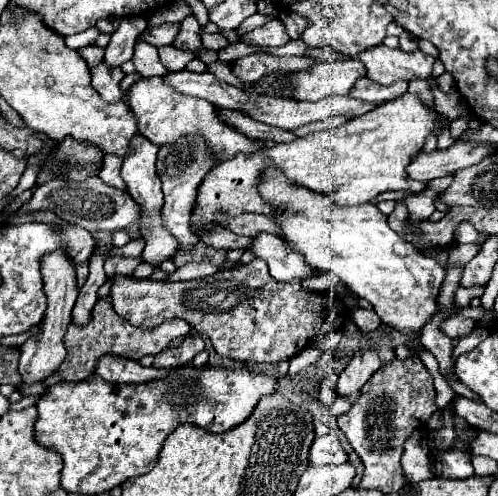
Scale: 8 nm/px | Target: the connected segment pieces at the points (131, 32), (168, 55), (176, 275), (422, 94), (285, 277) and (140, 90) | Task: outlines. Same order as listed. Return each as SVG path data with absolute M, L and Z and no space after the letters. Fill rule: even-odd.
M124 17L120 27L112 33L112 39L106 47L106 57L104 63L108 67L120 67L124 61L132 59L134 53L134 43L138 39L138 33L146 29L146 19L144 17Z
M174 45L170 47L160 47L158 49L160 53L160 61L166 69L170 71L180 71L180 69L186 69L186 65L198 57L198 51L188 51L188 49L178 49Z
M187 263L175 272L169 275L166 282L188 281L193 279L201 279L208 275L216 273L220 270L220 266L214 266L207 263Z
M413 80L408 84L408 92L414 93L422 99L423 103L426 103L428 107L435 108L434 96L430 90L429 84L425 80Z
M258 233L250 237L250 247L256 257L264 259L268 263L270 275L276 281L292 281L292 279L304 279L314 275L314 269L302 261L300 253L294 253L288 249L288 245L272 233Z
M160 77L140 79L138 83L134 83L130 87L130 97L132 97L130 109L138 121L138 131L158 147L172 145L174 141L178 141L180 137L186 137L186 135L198 135L206 141L206 147L212 151L214 167L220 165L220 161L228 161L228 159L236 157L238 153L250 155L254 151L264 149L264 143L260 139L250 139L246 135L242 135L240 131L232 129L230 125L222 123L216 113L216 107L210 105L206 99L182 95L182 93L170 89L168 85L162 85Z

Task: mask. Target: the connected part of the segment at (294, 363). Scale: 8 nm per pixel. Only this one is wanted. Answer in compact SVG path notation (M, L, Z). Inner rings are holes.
M306 347L306 349L302 349L298 355L294 355L292 359L290 359L290 377L294 379L296 377L296 373L300 373L302 369L306 369L308 365L312 365L312 363L316 363L318 359L320 359L320 355L322 355L322 349L318 349L318 347Z

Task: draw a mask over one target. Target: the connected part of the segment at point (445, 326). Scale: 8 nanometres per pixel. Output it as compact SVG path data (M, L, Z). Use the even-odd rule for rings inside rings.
M452 313L452 317L442 323L442 331L452 339L454 337L462 337L462 335L470 335L472 329L474 329L474 321L472 319L464 319L458 313Z

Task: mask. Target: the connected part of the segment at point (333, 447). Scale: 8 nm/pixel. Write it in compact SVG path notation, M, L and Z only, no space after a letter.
M334 433L314 439L314 443L310 447L310 463L312 465L318 465L318 467L320 465L340 465L344 461L348 461L348 455Z

